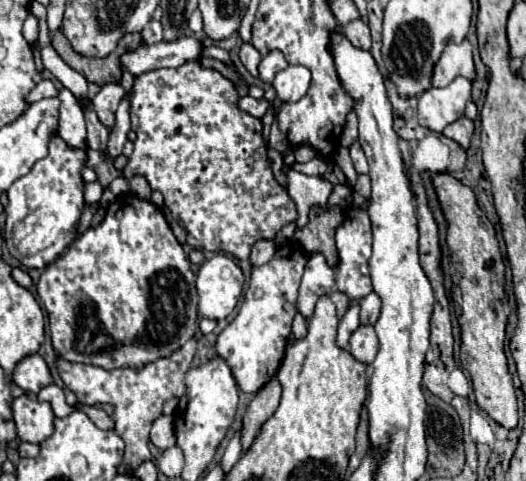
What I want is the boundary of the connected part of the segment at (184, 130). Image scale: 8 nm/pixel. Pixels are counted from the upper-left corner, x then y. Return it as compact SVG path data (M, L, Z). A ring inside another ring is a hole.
M193 59L177 69L141 73L133 79L129 115L131 129L137 139L123 175L143 175L151 189L163 193L173 219L189 233L187 243L191 247L213 253L231 253L237 259L247 259L257 239L273 239L283 225L295 221L295 201L273 177L267 159L267 141L261 137L261 121L239 107L239 93L235 85L219 71L205 69Z

